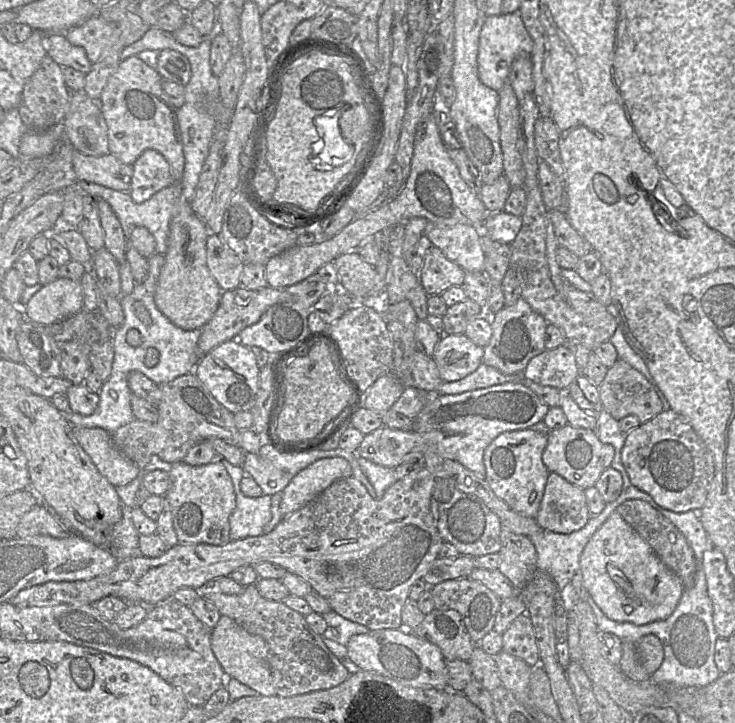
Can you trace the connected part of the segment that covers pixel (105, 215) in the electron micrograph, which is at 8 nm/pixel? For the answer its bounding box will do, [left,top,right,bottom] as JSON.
[96,199,127,265]

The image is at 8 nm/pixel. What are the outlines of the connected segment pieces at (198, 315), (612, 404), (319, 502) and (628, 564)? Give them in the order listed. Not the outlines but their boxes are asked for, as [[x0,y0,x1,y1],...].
[[154,195,222,330],[598,359,663,424],[11,469,442,630],[580,511,685,625]]

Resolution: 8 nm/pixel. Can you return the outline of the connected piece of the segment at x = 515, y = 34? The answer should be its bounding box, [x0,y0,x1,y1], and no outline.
[477,12,533,91]

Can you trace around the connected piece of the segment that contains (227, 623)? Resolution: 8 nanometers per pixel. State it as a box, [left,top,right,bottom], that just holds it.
[211,615,276,695]

